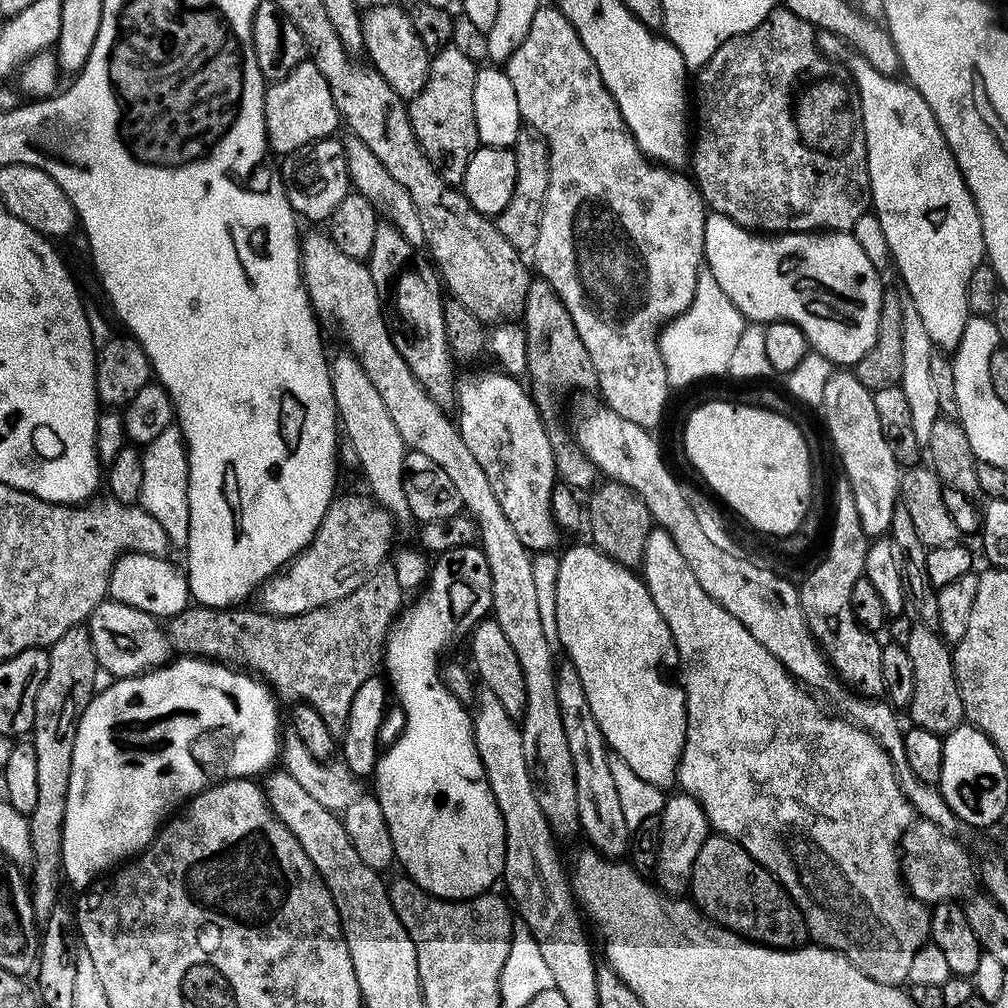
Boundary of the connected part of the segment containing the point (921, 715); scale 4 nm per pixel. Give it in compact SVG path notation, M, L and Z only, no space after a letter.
M917 623L910 630L906 645L910 663L914 666L914 694L910 698L906 715L911 723L922 730L930 730L942 738L965 723L962 694L954 674L952 648L944 643L943 636L935 628L927 628Z

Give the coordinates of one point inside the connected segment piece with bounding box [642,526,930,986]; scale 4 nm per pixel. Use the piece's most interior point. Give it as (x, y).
(816, 800)

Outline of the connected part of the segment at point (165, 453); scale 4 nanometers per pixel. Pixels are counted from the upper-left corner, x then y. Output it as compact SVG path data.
M179 427L162 430L142 452L142 494L140 507L162 526L169 545L187 545L190 534L190 506L188 505L188 448Z

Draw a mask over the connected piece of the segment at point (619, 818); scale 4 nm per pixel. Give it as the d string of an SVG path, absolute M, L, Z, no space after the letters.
M567 662L556 669L556 693L558 694L558 710L562 714L562 730L566 730L566 746L570 746L570 754L574 760L574 782L578 788L578 818L580 832L589 840L591 847L607 860L619 861L620 856L629 851L630 829L626 826L626 818L622 814L622 805L614 787L614 777L610 775L610 752L604 742L604 735L594 722L594 714L590 710L590 702L586 702L586 690L582 690L582 678L578 678L578 670Z

